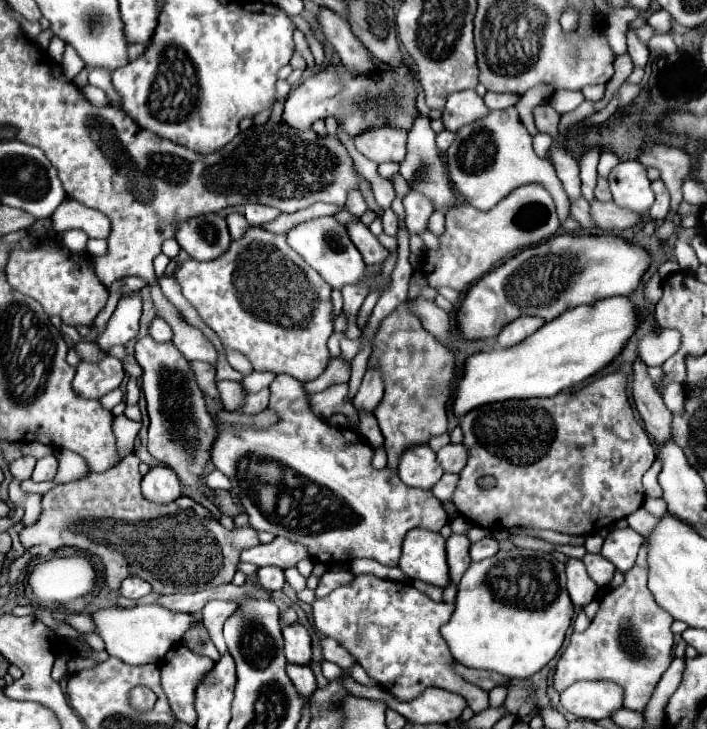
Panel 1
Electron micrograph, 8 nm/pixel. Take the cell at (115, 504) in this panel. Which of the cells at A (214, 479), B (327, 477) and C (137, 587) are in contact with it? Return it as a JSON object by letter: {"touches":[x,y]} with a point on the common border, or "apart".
{"A":"apart","B":{"touches":[253,528]},"C":{"touches":[140,578]}}

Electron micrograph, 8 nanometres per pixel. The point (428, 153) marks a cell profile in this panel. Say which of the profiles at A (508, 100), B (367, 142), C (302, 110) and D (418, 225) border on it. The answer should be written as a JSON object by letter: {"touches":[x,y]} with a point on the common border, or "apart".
{"A":"apart","B":{"touches":[405,146]},"C":{"touches":[409,122]},"D":{"touches":[424,197]}}

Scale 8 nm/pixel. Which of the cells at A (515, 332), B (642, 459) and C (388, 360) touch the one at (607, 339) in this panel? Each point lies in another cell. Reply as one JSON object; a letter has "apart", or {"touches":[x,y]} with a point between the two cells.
{"A":{"touches":[522,339]},"B":{"touches":[521,398]},"C":{"touches":[454,389]}}

